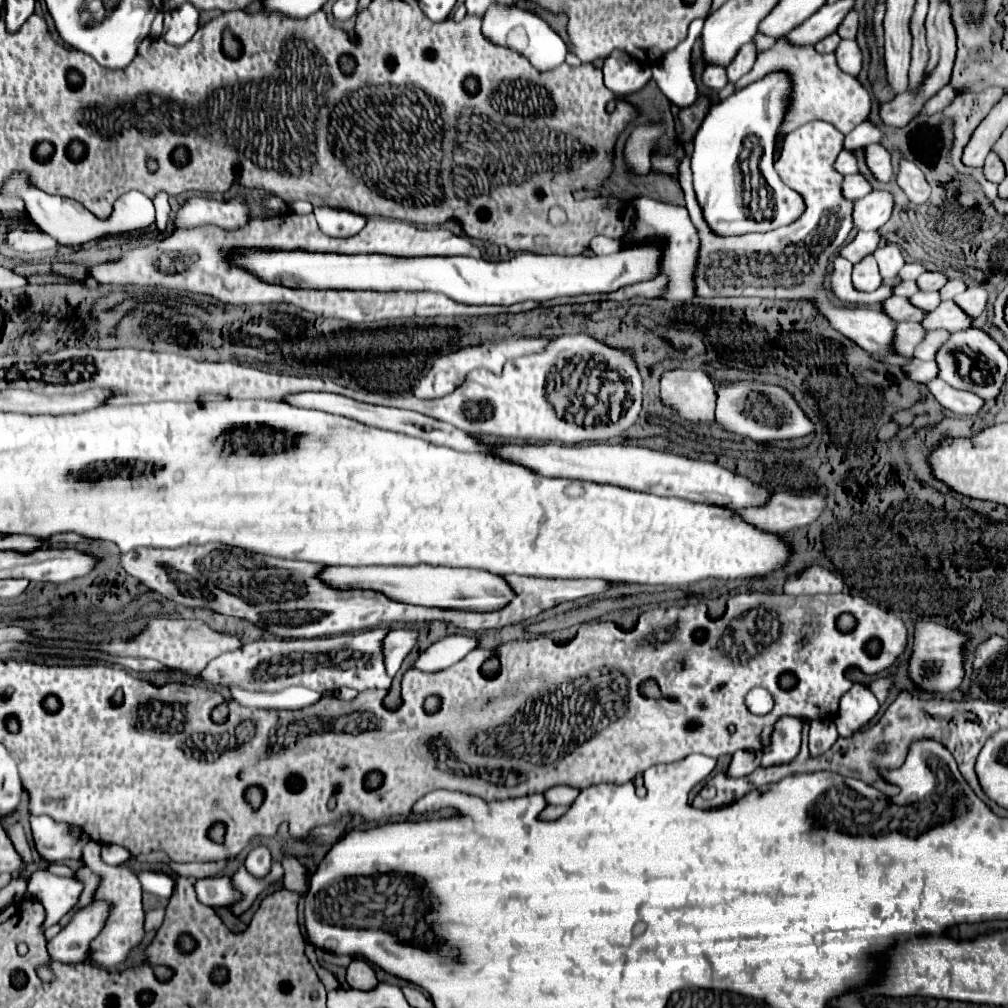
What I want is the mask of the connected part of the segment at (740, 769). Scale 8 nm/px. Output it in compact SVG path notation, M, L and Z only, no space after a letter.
M738 750L734 756L732 756L732 762L726 770L726 776L734 776L734 778L740 778L740 776L746 776L750 774L754 768L760 766L760 752L758 752L758 760L752 752L746 752L746 750Z

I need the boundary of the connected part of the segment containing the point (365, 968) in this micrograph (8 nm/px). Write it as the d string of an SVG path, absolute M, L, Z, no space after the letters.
M352 960L352 962L350 962L346 982L350 984L350 988L354 988L354 990L364 990L364 992L374 990L374 988L378 986L378 980L376 980L374 970L372 970L370 964L364 962L364 960Z

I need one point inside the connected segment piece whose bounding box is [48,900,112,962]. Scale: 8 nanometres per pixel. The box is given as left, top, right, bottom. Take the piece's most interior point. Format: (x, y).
(71, 944)

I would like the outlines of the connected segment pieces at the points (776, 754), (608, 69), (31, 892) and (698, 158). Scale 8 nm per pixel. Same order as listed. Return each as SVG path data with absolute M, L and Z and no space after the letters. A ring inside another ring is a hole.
M784 716L782 720L778 720L770 746L764 748L762 766L766 768L772 763L779 765L792 762L794 756L800 752L800 730L802 722L798 718ZM765 757L768 757L768 760L765 760Z
M612 52L612 56L604 60L602 72L606 88L614 94L638 92L652 78L650 68L638 64L626 52Z
M36 870L30 876L30 884L24 895L24 900L40 900L46 910L44 928L58 924L78 902L82 894L84 882L74 876L54 876L46 870ZM54 896L60 896L60 906Z
M784 72L768 74L766 78L746 86L744 90L734 92L730 98L710 106L704 116L696 136L694 136L694 152L692 152L692 174L694 174L694 192L696 200L702 208L704 220L716 232L716 236L742 236L750 232L768 232L780 226L792 224L804 212L804 200L792 188L788 188L774 170L774 146L776 146L776 130L786 114L788 94L792 90L792 82ZM754 134L760 142L764 142L764 152L760 158L760 174L766 184L774 190L776 200L776 216L770 222L756 222L750 216L750 210L740 204L740 148L746 136Z

